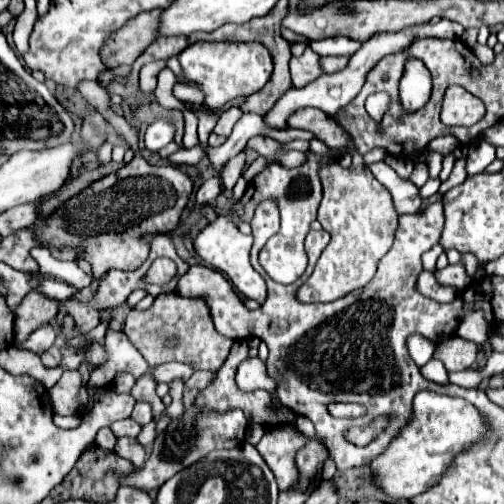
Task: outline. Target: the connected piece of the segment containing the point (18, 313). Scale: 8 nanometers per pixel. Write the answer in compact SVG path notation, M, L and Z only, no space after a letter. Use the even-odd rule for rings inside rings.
M31 289L21 305L15 309L15 343L27 339L35 329L55 319L59 313L57 299L51 299L37 289Z

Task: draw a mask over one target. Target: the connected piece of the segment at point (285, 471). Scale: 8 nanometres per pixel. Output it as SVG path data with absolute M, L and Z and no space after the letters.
M271 429L257 443L259 453L271 467L279 491L289 491L299 483L301 475L295 463L297 451L309 441L309 437L295 429Z

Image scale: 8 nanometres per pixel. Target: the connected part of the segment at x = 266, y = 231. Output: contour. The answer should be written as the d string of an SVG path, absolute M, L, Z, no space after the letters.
M265 201L265 203L261 203L261 205L257 207L257 211L255 211L255 217L251 219L251 227L253 227L253 239L255 239L253 249L251 249L251 263L253 263L253 267L263 269L263 267L259 265L259 261L257 261L257 255L259 255L259 251L263 249L263 245L267 243L267 239L269 239L269 237L273 237L273 235L279 231L279 226L280 214L279 211L277 211L277 205L275 205L273 201Z

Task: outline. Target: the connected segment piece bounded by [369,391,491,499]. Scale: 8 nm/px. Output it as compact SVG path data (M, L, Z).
M419 391L415 395L413 409L413 421L399 433L397 439L391 441L383 455L369 463L377 473L379 485L395 499L411 499L423 491L429 491L439 483L443 471L447 471L447 467L451 467L451 463L455 463L463 451L489 439L491 425L487 423L487 417L463 399L439 395L433 391Z

